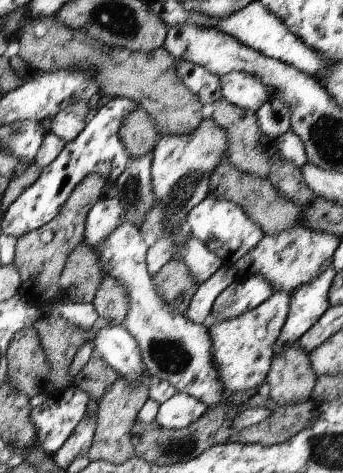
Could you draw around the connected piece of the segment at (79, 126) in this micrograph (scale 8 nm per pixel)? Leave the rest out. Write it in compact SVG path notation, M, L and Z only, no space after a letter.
M88 100L74 102L72 106L68 106L51 117L50 133L60 136L66 143L76 140L76 136L84 130L86 123L92 119L93 114L97 111L90 110L88 104Z

